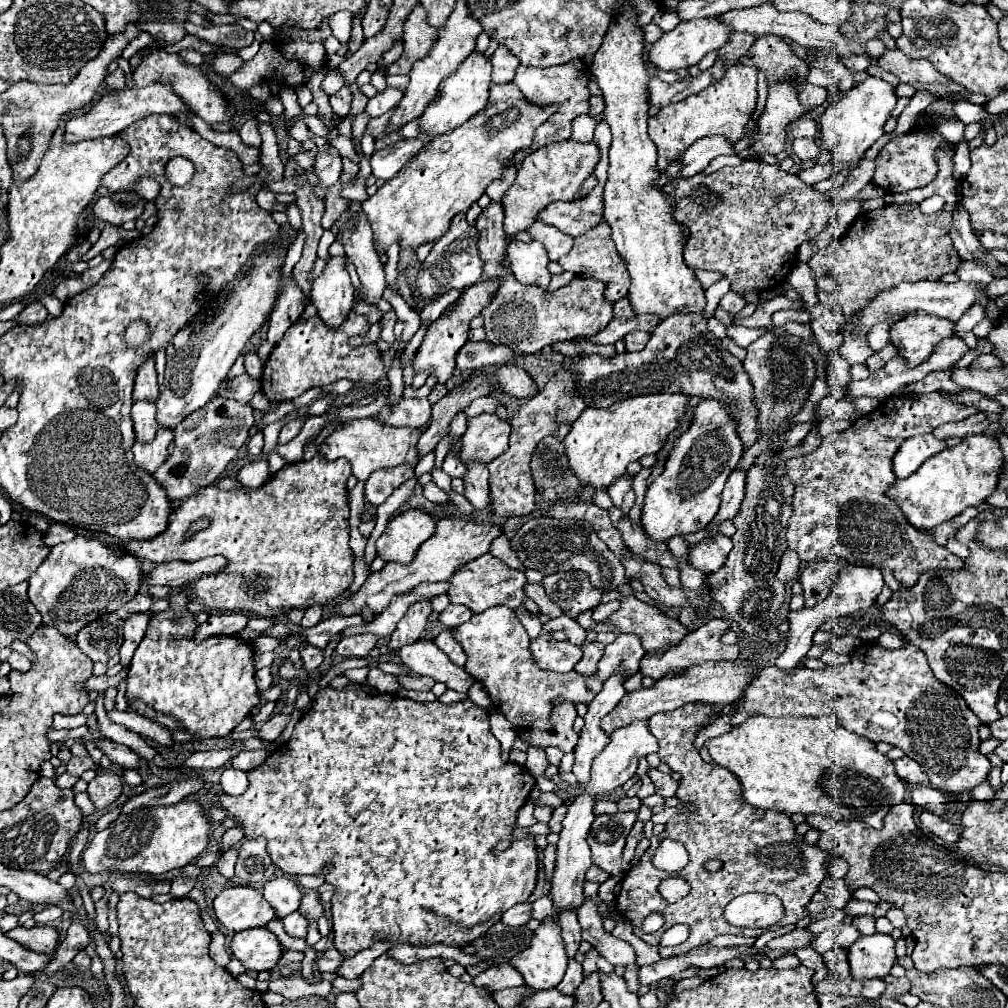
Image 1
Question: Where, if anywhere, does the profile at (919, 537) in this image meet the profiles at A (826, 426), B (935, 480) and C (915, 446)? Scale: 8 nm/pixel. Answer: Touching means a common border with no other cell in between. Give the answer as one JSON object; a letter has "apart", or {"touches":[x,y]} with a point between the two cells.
{"A":{"touches":[839,432]},"B":{"touches":[901,508]},"C":{"touches":[898,448]}}

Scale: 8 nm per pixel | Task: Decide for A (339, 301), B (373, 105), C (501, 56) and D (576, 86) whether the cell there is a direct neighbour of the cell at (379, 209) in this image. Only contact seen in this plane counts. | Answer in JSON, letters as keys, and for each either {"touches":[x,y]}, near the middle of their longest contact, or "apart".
{"A":"apart","B":"apart","C":{"touches":[502,83]},"D":{"touches":[537,106]}}

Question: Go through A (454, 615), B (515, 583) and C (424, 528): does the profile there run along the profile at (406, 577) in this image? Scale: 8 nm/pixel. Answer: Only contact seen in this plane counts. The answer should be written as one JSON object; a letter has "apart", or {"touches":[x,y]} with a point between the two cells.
{"A":"apart","B":{"touches":[467,562]},"C":{"touches":[416,550]}}

